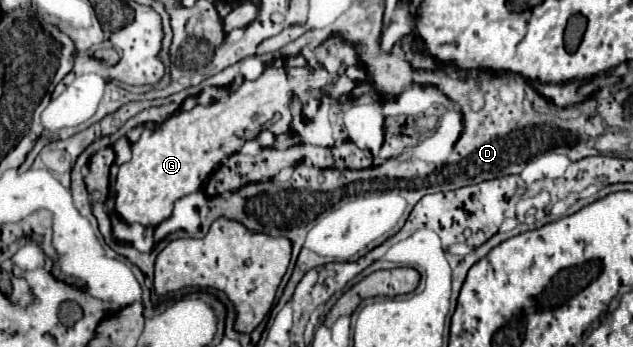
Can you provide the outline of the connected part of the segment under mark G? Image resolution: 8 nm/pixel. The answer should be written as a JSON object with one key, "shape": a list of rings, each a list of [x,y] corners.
{"shape":[[[310,64],[302,68],[268,66],[258,80],[242,82],[224,102],[214,100],[208,106],[180,110],[162,124],[146,126],[140,140],[132,144],[132,160],[118,170],[116,210],[128,224],[158,226],[170,218],[174,202],[196,192],[222,158],[240,152],[244,138],[256,138],[264,130],[270,130],[274,136],[288,134],[294,98],[298,98],[300,104],[306,104],[308,98],[348,98],[356,80],[346,74],[346,68],[346,64],[340,64],[338,72],[330,74],[324,66],[312,68]]]}

